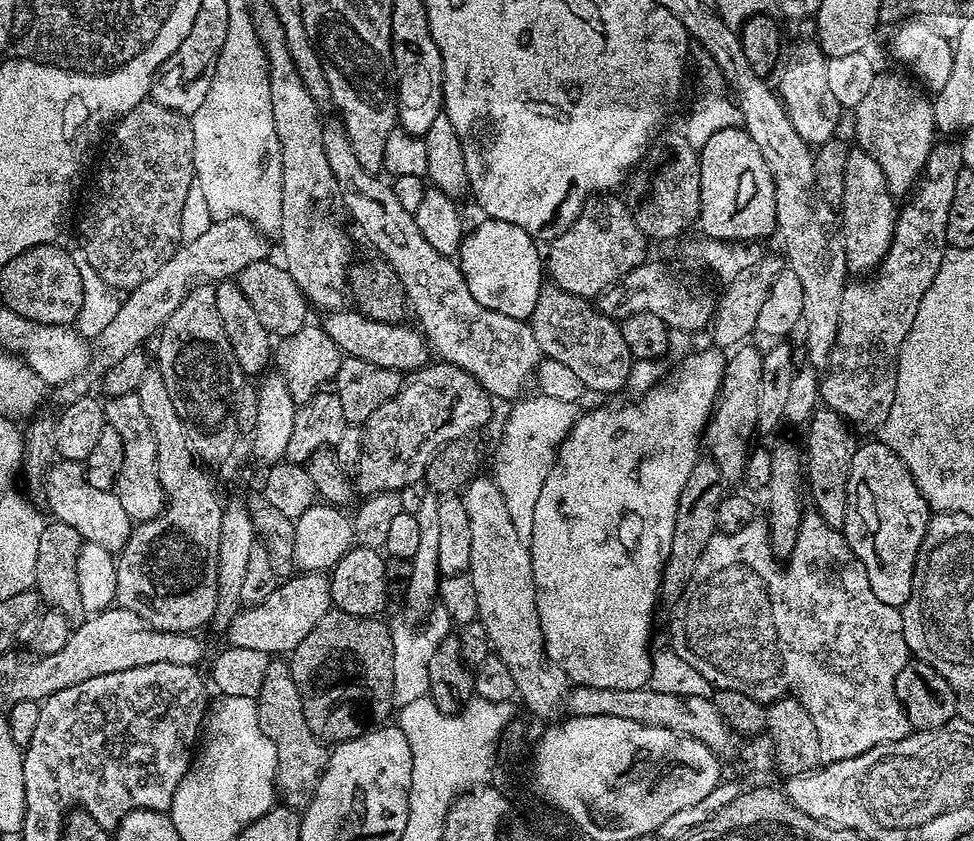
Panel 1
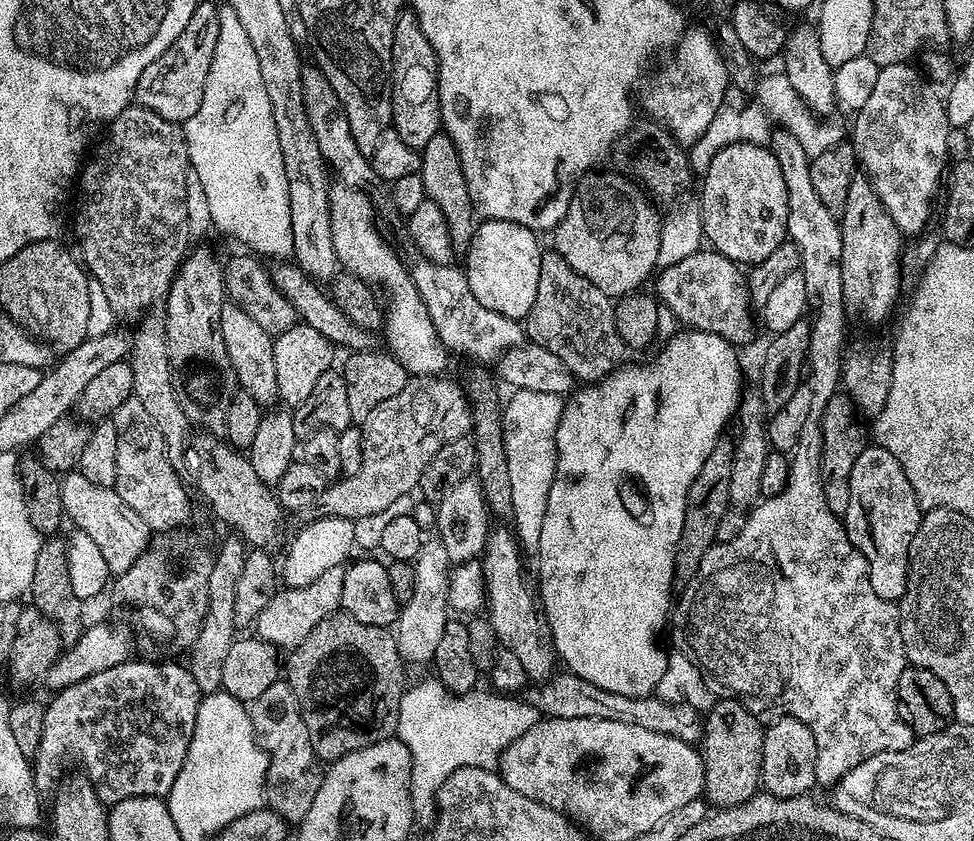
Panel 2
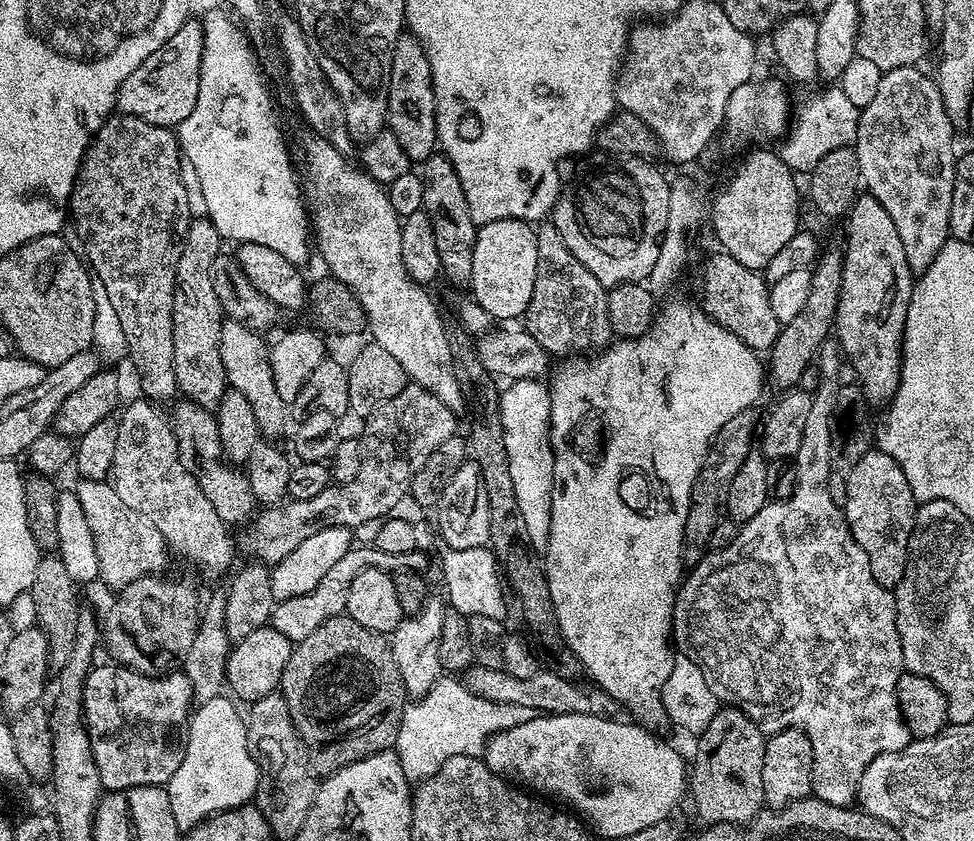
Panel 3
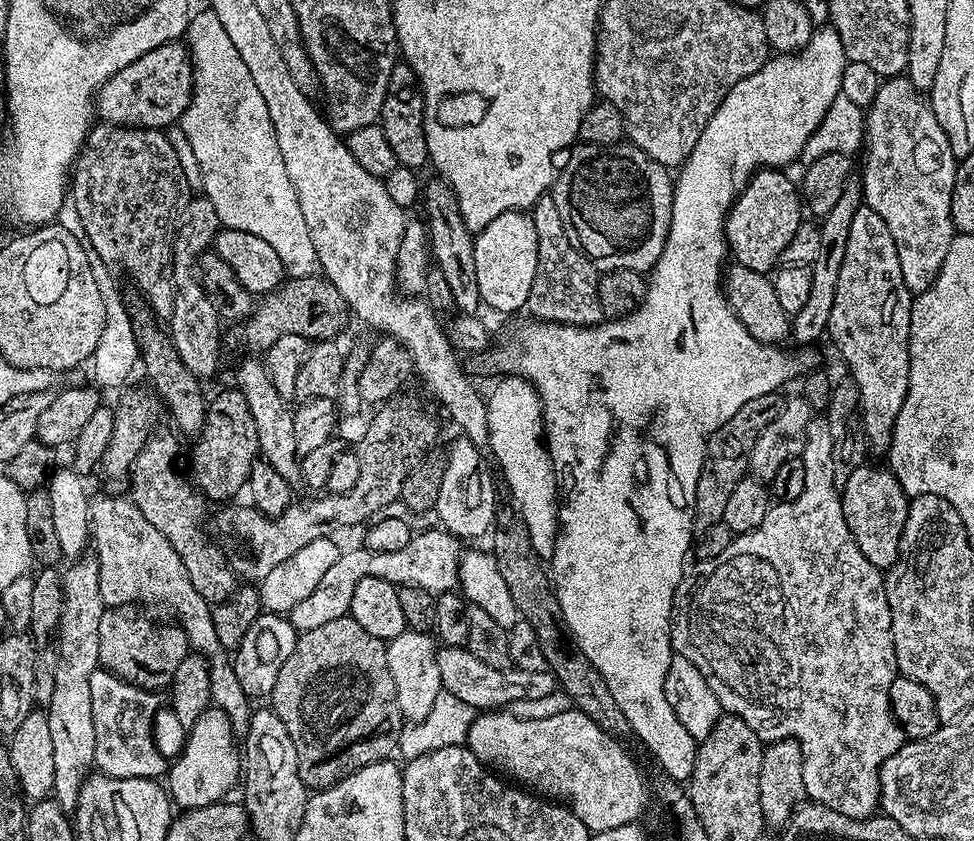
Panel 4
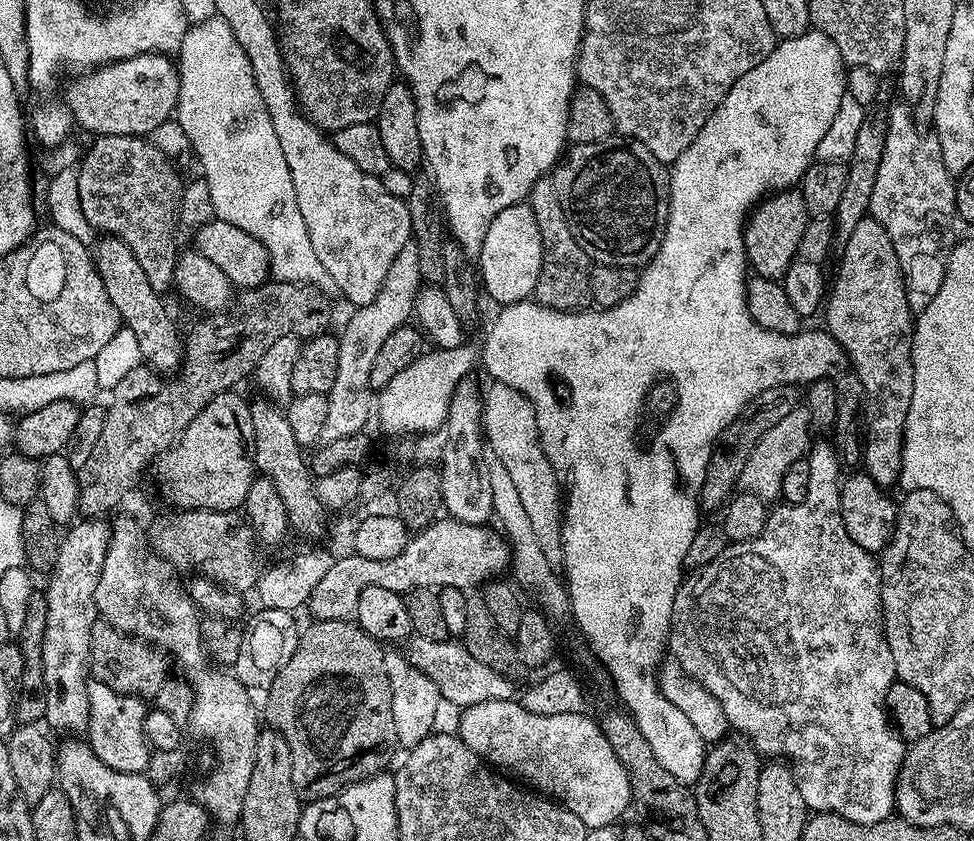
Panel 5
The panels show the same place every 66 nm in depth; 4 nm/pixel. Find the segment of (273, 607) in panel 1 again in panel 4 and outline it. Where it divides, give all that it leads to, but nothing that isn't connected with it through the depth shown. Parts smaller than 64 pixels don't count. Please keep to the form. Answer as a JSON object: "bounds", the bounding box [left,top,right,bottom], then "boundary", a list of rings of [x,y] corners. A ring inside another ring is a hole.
{"bounds":[287,527,462,633],"boundary":[[[439,527],[429,532],[417,531],[402,550],[393,552],[372,552],[363,546],[341,551],[340,557],[330,570],[322,577],[322,582],[298,606],[287,612],[290,623],[296,627],[297,633],[309,632],[326,622],[334,622],[334,618],[342,618],[350,613],[350,598],[354,594],[354,586],[362,582],[362,578],[386,578],[386,582],[397,586],[418,586],[422,590],[439,594],[455,589],[459,578],[459,564],[462,544],[457,537]]]}

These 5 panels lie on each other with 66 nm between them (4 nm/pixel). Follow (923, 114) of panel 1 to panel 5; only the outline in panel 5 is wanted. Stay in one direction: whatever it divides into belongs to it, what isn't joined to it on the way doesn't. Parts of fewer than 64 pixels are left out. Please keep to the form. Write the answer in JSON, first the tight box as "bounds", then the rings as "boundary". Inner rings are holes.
{"bounds":[869,102,958,314],"boundary":[[[897,102],[886,114],[882,161],[878,166],[877,177],[874,180],[873,193],[869,215],[888,232],[899,270],[903,278],[906,298],[912,313],[919,314],[930,304],[945,278],[945,266],[948,265],[949,254],[958,240],[954,234],[956,223],[956,186],[955,179],[942,159],[941,144],[936,136],[924,133],[912,116],[906,104]]]}

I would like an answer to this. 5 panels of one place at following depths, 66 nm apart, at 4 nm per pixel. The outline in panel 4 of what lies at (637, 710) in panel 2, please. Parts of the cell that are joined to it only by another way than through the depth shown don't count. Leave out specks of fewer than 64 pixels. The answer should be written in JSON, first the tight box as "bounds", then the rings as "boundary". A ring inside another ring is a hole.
{"bounds":[436,646,558,710],"boundary":[[[444,646],[437,651],[436,656],[443,691],[454,694],[454,698],[462,698],[462,702],[477,710],[504,710],[519,700],[543,698],[558,688],[555,676],[547,670],[539,672],[486,666],[486,662],[474,658],[474,654],[470,654],[467,647]]]}

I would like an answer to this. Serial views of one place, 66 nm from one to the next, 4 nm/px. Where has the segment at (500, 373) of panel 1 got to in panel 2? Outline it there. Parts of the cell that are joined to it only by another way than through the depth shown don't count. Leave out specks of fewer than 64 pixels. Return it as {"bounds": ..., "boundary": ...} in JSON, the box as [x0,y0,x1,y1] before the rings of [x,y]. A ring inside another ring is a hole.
{"bounds":[301,62,526,364],"boundary":[[[308,62],[301,67],[302,102],[306,102],[306,118],[310,118],[310,130],[314,130],[314,142],[322,150],[324,163],[328,165],[331,175],[347,188],[357,188],[360,192],[375,194],[382,188],[382,181],[372,169],[372,161],[358,150],[358,142],[350,130],[350,118],[326,74],[315,63]],[[423,258],[417,261],[410,268],[412,281],[430,314],[441,344],[449,353],[472,358],[472,361],[480,364],[490,364],[498,360],[506,349],[519,347],[523,343],[526,336],[523,325],[494,310],[488,310],[478,302],[470,291],[469,280],[463,269],[452,264],[430,263]]]}

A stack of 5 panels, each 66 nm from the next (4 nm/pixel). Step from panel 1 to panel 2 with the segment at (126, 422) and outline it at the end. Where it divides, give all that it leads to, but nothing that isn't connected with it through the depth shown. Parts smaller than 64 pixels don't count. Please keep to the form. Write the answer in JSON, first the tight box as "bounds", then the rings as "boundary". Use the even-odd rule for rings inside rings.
{"bounds":[110,396,192,533],"boundary":[[[131,396],[110,418],[114,422],[114,434],[118,438],[118,474],[116,475],[116,493],[146,522],[149,529],[157,533],[179,529],[188,520],[192,504],[188,501],[188,492],[180,481],[178,473],[172,469],[173,461],[164,447],[162,430],[154,418],[136,396]]]}

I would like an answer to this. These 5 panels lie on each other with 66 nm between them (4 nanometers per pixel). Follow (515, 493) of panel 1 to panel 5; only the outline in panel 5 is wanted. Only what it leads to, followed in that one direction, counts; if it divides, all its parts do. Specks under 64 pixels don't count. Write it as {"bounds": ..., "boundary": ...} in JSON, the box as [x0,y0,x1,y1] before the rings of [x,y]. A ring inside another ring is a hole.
{"bounds":[484,383,564,566],"boundary":[[[489,383],[484,392],[484,435],[491,451],[502,458],[506,471],[509,472],[518,495],[522,498],[522,506],[530,517],[534,534],[542,545],[542,554],[546,554],[546,562],[554,566],[564,563],[564,543],[560,537],[562,523],[562,489],[551,462],[540,445],[536,411],[521,392],[505,384]]]}

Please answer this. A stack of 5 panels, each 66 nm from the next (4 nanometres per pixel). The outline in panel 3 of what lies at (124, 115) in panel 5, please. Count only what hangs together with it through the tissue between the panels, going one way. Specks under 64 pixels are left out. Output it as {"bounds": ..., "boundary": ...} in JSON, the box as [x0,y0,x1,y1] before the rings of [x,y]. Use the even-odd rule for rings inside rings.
{"bounds":[118,18,204,129],"boundary":[[[189,18],[150,58],[143,60],[130,75],[126,82],[122,82],[118,97],[118,108],[123,114],[137,116],[145,119],[146,122],[153,123],[154,126],[175,129],[186,118],[190,118],[194,110],[194,102],[198,102],[198,82],[200,81],[200,71],[202,70],[202,54],[204,50],[204,25],[199,19]]]}

